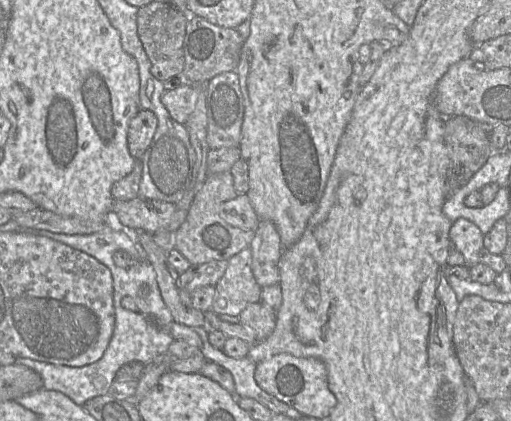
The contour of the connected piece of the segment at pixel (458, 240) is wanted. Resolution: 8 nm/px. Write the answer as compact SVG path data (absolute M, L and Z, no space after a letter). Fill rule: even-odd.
M459 218L449 231L452 245L464 256L465 265L470 268L480 262L479 253L484 247L484 234L471 221Z

